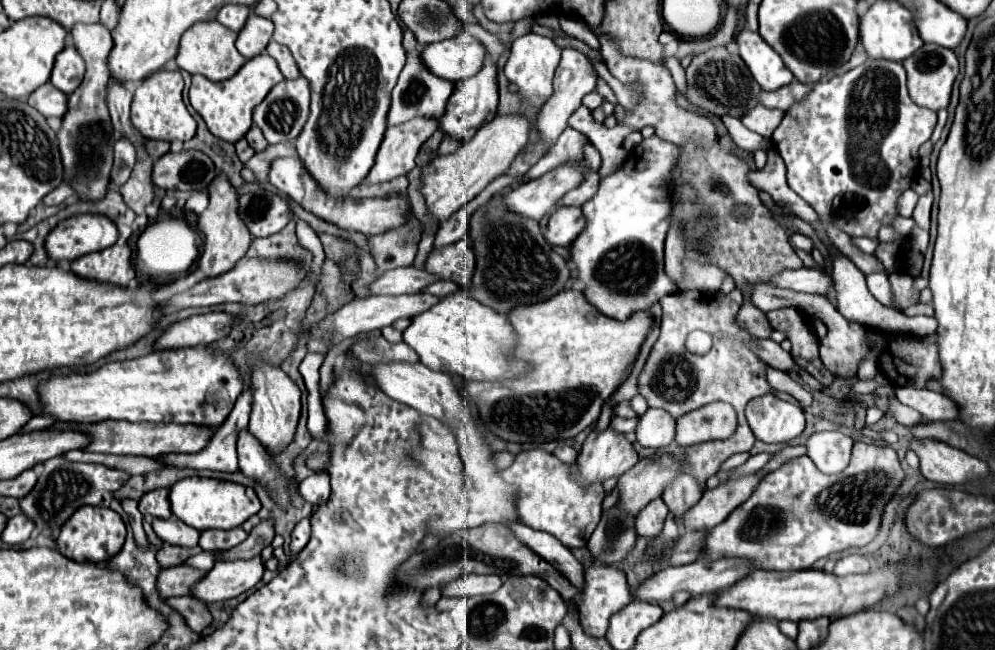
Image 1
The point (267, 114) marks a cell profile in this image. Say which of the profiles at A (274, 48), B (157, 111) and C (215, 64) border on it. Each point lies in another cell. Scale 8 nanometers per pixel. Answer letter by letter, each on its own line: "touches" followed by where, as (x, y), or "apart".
A: touches (292, 79)
B: apart
C: apart

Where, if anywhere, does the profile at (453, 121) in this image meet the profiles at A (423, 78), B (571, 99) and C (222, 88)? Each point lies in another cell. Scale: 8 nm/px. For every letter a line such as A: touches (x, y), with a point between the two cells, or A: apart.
A: touches (447, 102)
B: apart
C: apart

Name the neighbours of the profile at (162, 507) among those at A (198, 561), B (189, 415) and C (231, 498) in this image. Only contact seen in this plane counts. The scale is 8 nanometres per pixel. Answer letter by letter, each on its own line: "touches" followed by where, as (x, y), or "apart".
A: apart
B: apart
C: touches (169, 502)

